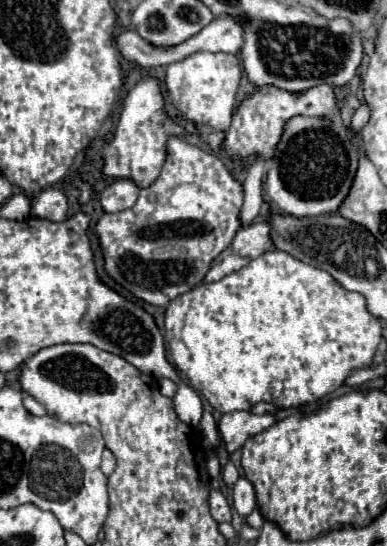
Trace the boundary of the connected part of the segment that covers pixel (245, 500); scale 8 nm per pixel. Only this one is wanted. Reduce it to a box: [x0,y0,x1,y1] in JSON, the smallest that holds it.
[233,476,257,516]

